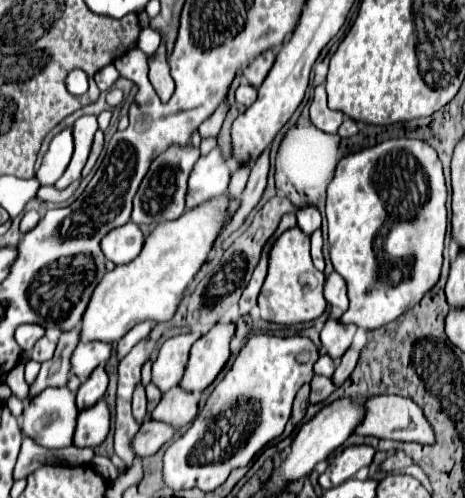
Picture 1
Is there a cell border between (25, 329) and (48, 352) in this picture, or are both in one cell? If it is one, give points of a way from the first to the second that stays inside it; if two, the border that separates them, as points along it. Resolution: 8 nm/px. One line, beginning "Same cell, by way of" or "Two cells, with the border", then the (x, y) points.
Two cells, with the border (29, 355), (32, 351), (32, 348), (34, 348), (34, 344), (36, 344), (36, 342), (40, 338), (43, 338), (47, 334)

